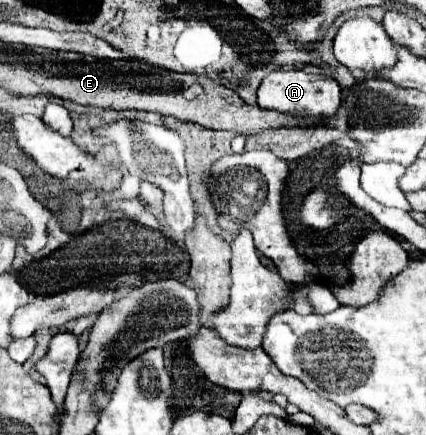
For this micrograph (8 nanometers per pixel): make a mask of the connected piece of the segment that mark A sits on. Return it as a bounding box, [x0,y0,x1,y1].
[258,70,340,118]

